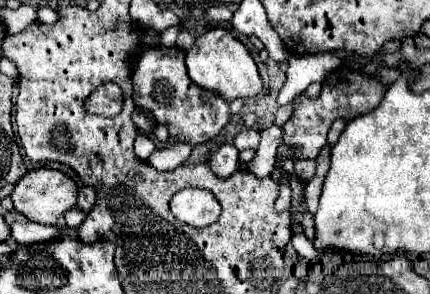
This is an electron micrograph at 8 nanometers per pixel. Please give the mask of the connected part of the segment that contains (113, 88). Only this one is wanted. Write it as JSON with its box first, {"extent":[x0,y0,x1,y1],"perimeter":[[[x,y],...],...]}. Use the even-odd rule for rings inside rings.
{"extent":[87,82,122,116],"perimeter":[[[112,82],[101,84],[91,96],[87,98],[87,112],[101,114],[101,116],[117,116],[122,110],[122,90]]]}

